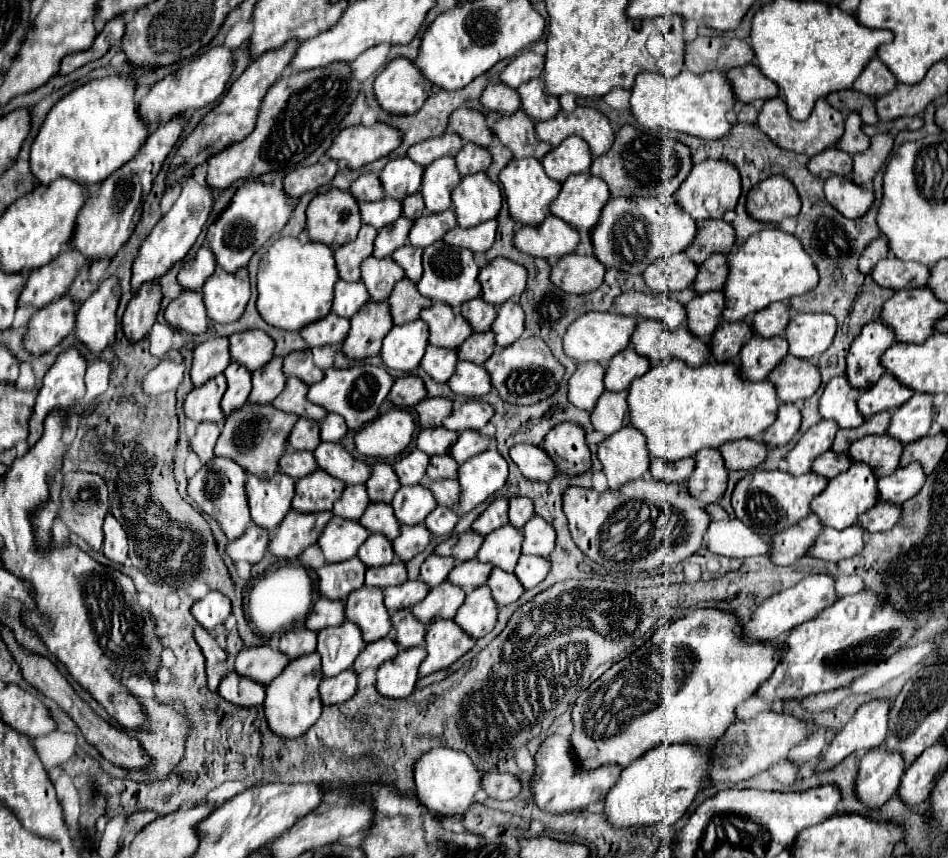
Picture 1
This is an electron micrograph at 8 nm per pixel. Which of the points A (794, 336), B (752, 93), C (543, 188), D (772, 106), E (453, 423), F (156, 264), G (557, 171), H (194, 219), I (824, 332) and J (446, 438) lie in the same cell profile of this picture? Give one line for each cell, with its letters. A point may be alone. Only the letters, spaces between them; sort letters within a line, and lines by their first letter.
A I
B
C
D
E
F H
G
J

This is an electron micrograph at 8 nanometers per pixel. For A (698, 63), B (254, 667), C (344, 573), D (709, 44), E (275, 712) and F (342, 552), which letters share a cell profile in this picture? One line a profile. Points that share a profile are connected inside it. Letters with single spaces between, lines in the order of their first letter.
A D
B
C
E
F

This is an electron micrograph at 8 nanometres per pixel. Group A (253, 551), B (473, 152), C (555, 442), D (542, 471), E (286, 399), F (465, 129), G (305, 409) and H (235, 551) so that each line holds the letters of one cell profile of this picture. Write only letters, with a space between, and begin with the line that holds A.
A H
B
C
D
E G
F

